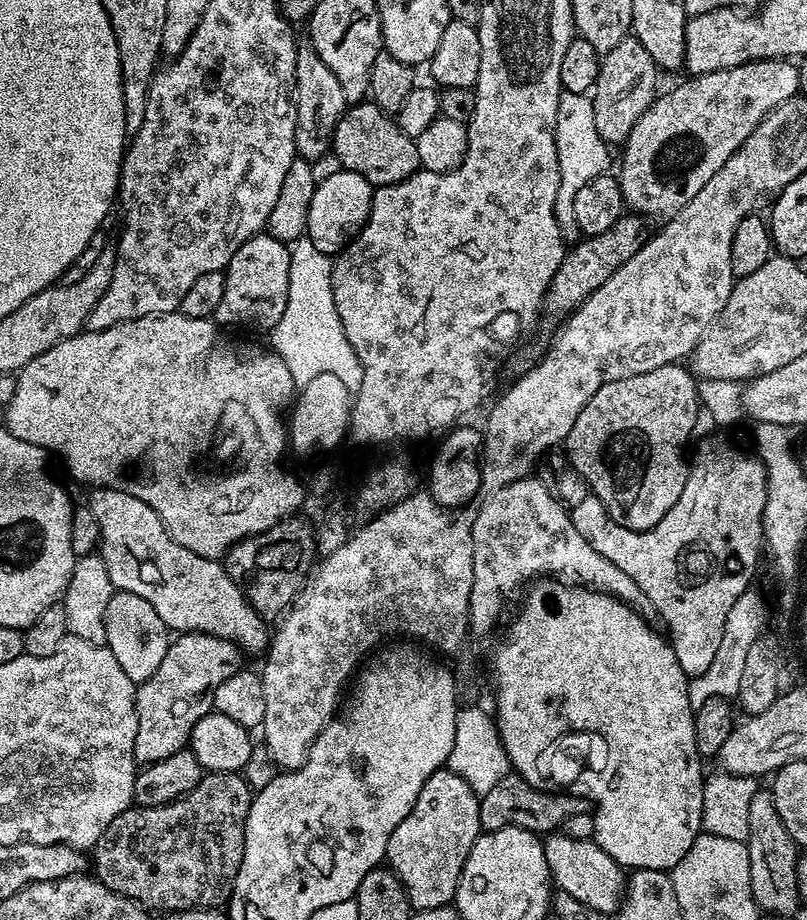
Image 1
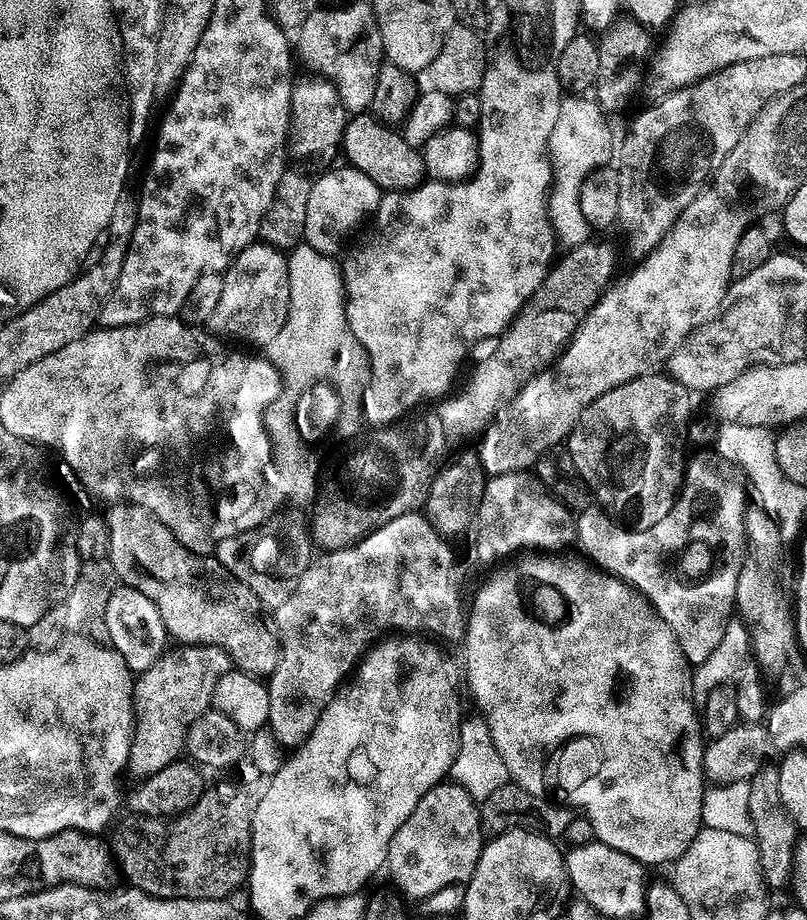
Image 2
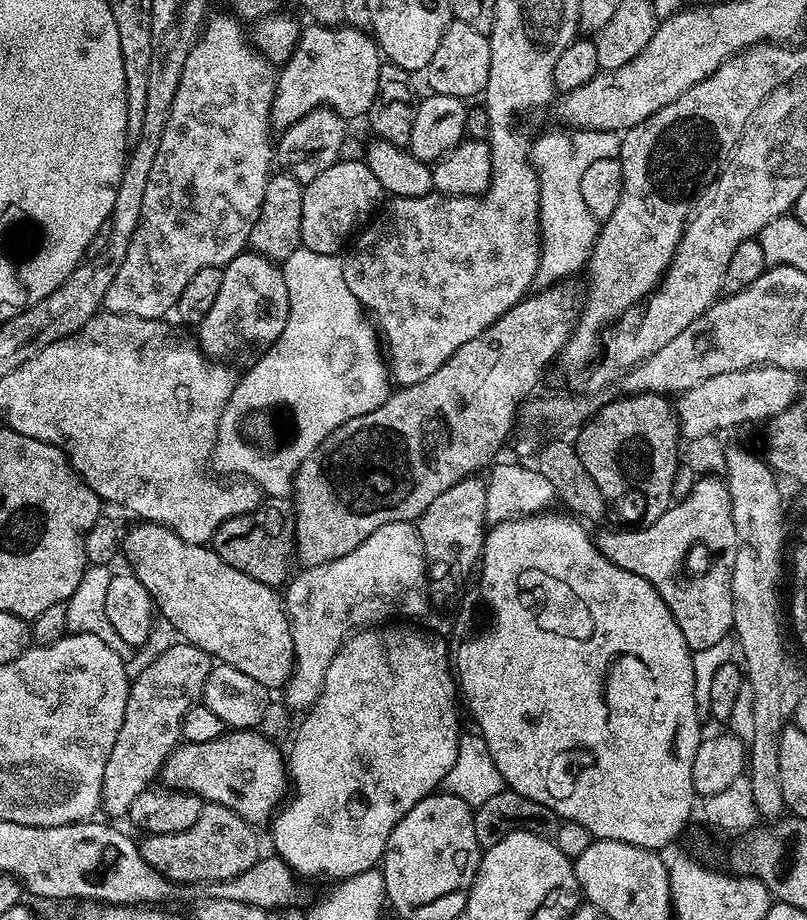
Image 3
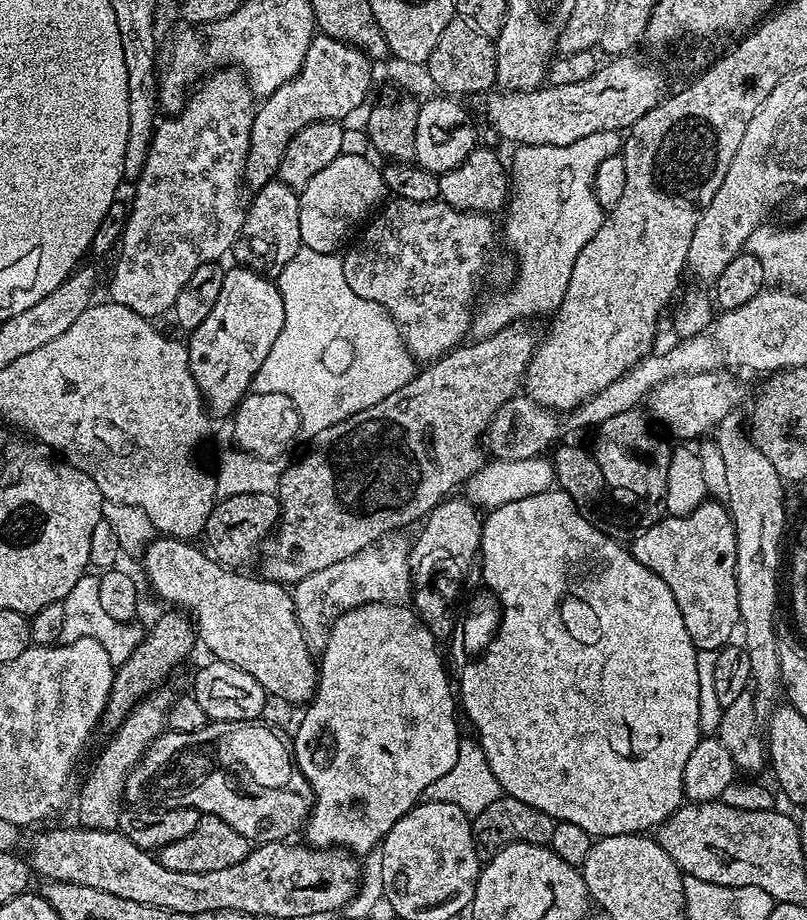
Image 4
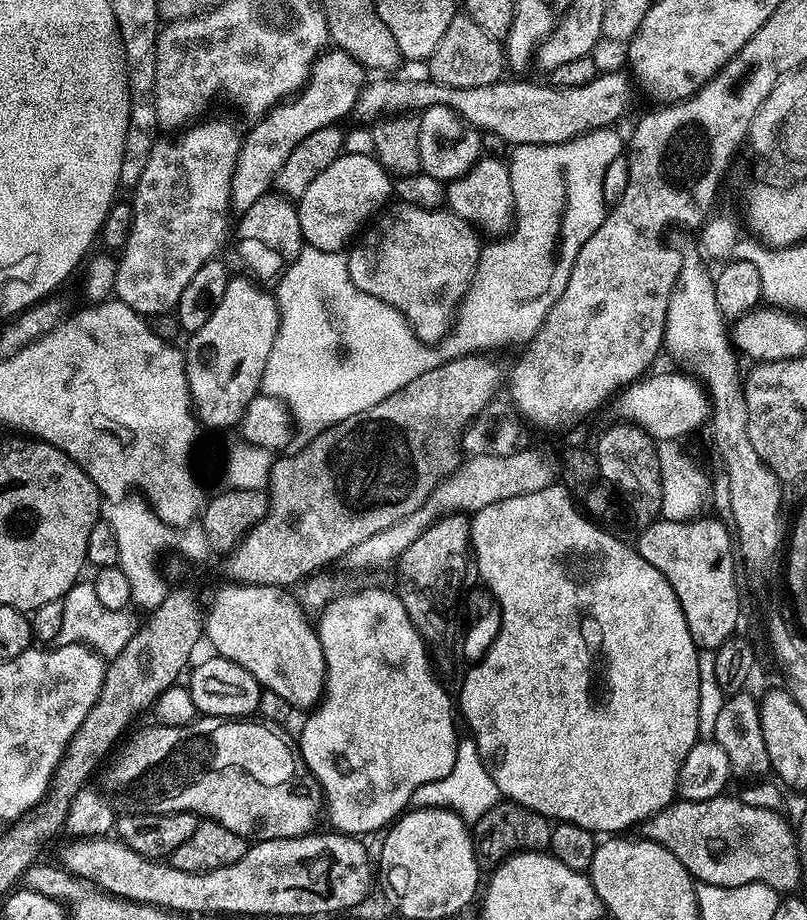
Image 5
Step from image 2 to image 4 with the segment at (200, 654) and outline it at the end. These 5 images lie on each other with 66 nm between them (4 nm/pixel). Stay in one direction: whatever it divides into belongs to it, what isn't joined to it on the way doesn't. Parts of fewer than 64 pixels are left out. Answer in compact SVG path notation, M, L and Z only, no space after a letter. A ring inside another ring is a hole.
M149 694L135 704L130 714L111 733L108 745L100 752L80 797L76 800L76 816L79 827L93 828L103 832L113 831L119 825L124 800L124 783L130 774L130 770L142 758L142 754L161 732L166 728L166 713L170 703L169 697L161 694Z

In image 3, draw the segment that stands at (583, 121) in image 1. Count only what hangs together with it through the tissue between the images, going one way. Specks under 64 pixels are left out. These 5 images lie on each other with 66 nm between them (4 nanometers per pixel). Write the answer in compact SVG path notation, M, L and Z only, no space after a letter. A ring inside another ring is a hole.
M577 128L560 130L564 132L548 132L531 141L530 159L536 169L536 177L540 183L540 265L536 271L536 284L540 288L549 288L561 280L573 277L576 271L583 269L592 255L592 247L596 245L598 222L594 214L590 214L585 199L582 198L582 176L590 162L598 158L619 157L621 137L614 132Z

